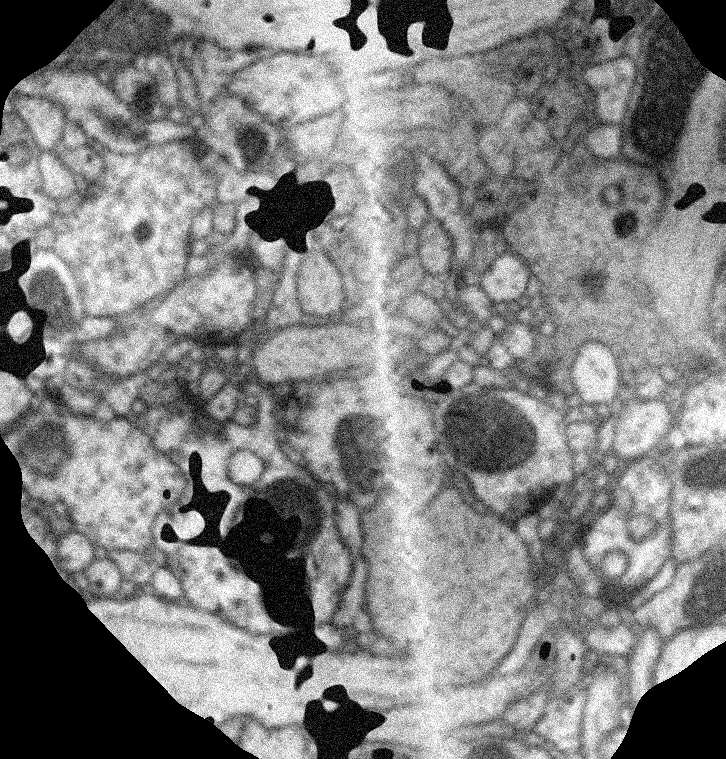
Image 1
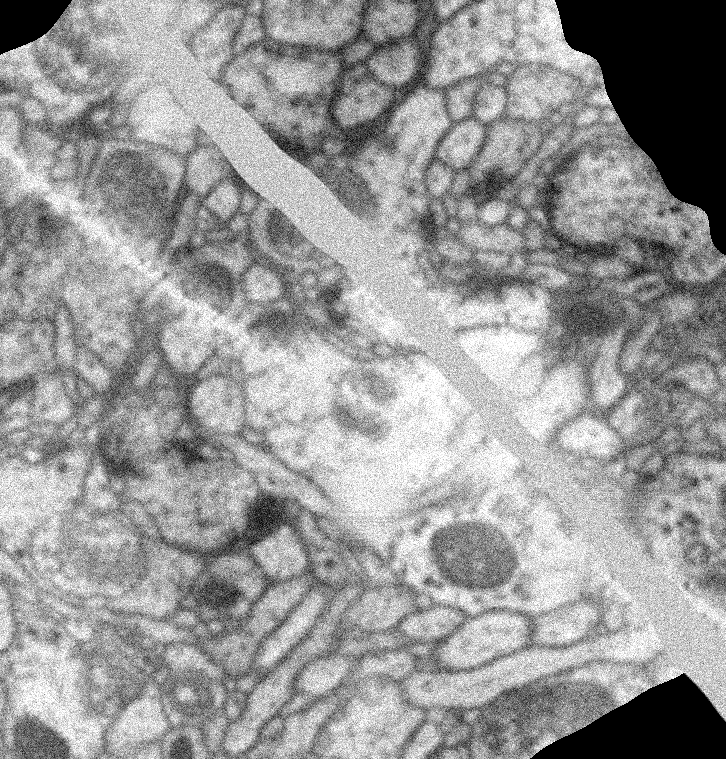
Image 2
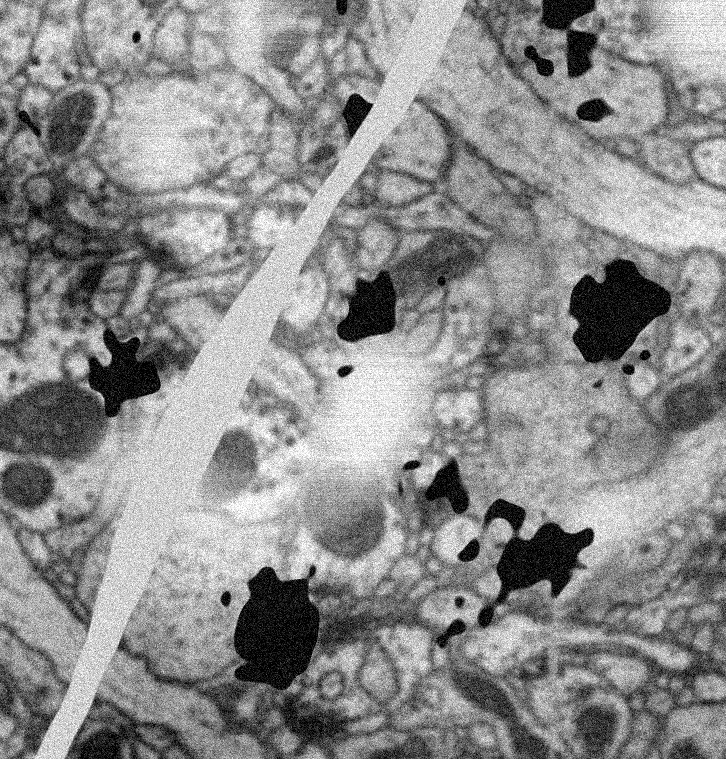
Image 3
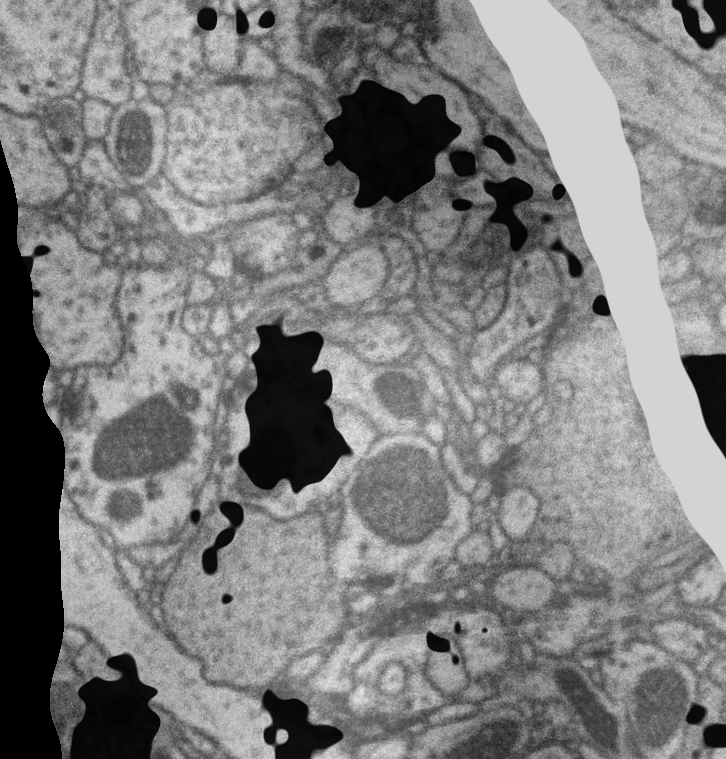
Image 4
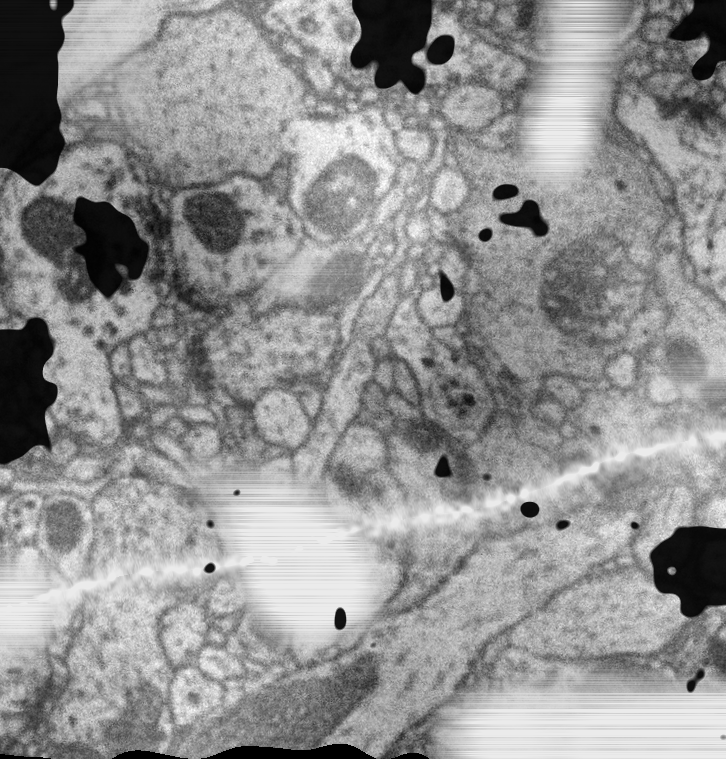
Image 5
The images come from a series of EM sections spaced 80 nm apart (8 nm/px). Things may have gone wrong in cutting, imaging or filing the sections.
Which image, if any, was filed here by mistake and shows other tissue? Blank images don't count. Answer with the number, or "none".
2

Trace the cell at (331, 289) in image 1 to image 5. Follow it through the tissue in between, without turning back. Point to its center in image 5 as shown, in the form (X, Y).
(278, 419)

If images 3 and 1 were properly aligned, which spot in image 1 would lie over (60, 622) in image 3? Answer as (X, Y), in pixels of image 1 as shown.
(397, 670)

